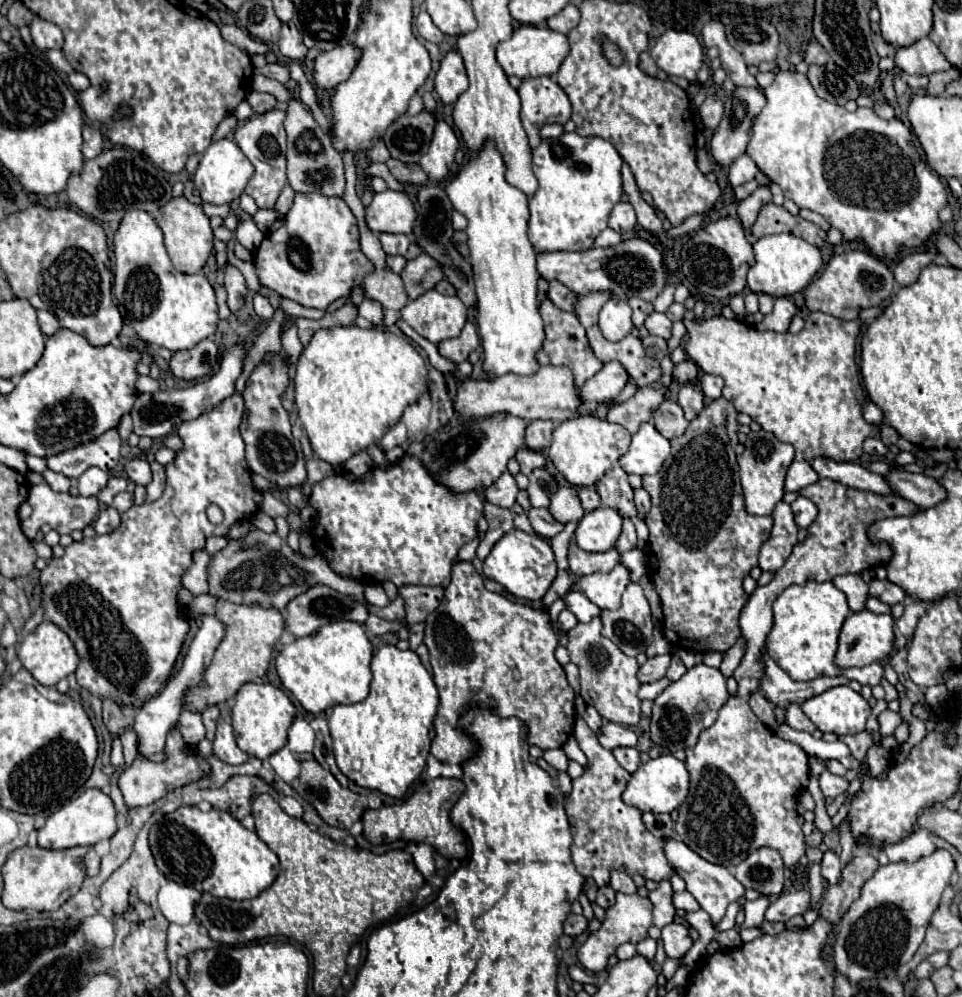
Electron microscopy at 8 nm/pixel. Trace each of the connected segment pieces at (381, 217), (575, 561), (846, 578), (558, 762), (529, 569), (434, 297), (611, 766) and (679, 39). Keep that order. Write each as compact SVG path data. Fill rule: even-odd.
M390 191L374 193L370 207L366 209L366 223L372 231L404 233L410 235L416 221L416 209L406 193Z
M572 541L568 549L568 563L570 563L570 571L582 577L596 571L602 571L602 573L612 571L612 567L620 563L620 555L616 549L610 549L604 553L586 553Z
M836 575L836 579L832 579L832 583L840 591L844 591L844 595L848 597L848 607L852 611L864 609L864 601L868 597L868 585L864 583L864 579L860 575Z
M544 751L544 759L548 765L552 765L556 771L566 771L568 769L568 757L564 751Z
M512 529L506 533L490 551L490 555L484 559L484 577L498 581L518 599L526 601L538 601L544 597L548 587L552 585L556 577L556 559L552 553L552 547L534 535L528 535L520 529Z
M430 289L402 309L402 319L418 335L438 345L444 339L460 335L466 323L466 305L458 297Z
M576 719L574 737L588 757L588 769L582 777L572 781L574 789L570 801L564 801L568 819L572 823L572 859L578 873L584 877L594 877L598 887L608 885L612 869L622 869L628 875L640 873L656 883L662 879L670 879L674 869L664 857L662 843L644 827L640 811L620 801L622 791L630 781L630 773L620 767L612 751L604 749L598 743L596 733L584 723L584 719Z
M668 29L662 37L656 39L650 55L668 75L684 77L690 83L696 81L696 75L704 63L704 47L696 35L688 31Z

